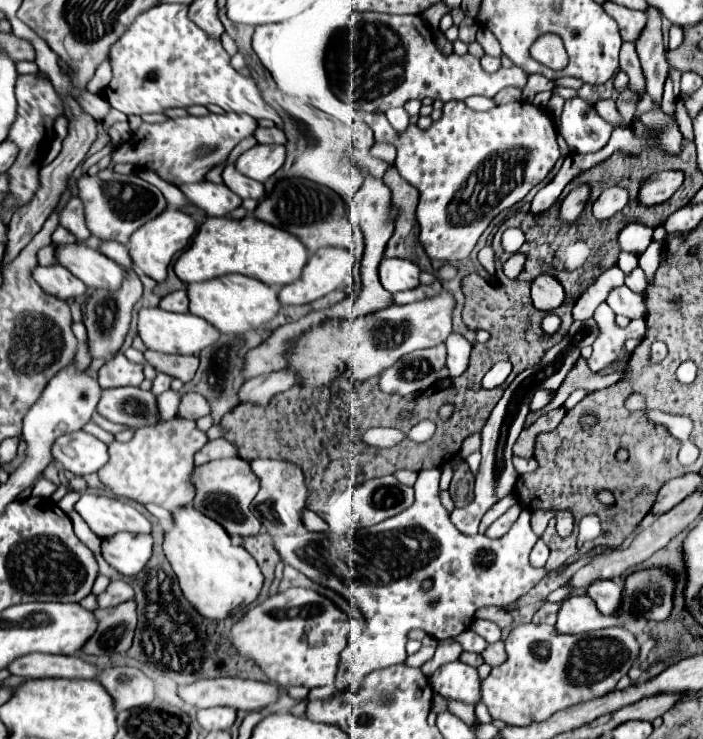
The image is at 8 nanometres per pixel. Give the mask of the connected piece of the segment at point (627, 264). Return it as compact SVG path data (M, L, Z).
M621 251L618 259L618 266L627 275L638 266L638 259L631 253Z

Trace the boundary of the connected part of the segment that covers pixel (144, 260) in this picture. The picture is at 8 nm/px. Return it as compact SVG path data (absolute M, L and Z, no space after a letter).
M167 208L165 214L161 214L161 218L153 218L153 222L141 226L141 230L137 230L137 234L133 234L133 238L129 240L127 246L129 246L129 254L135 262L135 266L139 270L143 270L149 278L163 282L167 278L167 266L169 266L171 258L189 246L193 234L195 234L195 220L177 208Z

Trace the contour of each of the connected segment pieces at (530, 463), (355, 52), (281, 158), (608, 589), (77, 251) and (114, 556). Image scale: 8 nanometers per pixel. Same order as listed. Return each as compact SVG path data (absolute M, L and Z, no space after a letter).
M513 456L513 464L515 464L515 470L519 474L525 474L525 472L533 472L537 468L537 462L533 458L521 458L521 456Z
M353 12L349 16L349 48L337 52L337 58L329 60L329 86L333 94L345 102L349 102L357 110L365 112L385 112L395 106L403 106L407 100L417 98L423 100L425 96L433 100L465 100L473 94L481 94L487 98L493 98L499 90L507 87L523 90L527 84L527 72L513 66L513 68L501 68L495 74L483 72L477 58L471 54L465 56L441 56L435 42L433 32L423 26L421 16L417 14L381 14L381 12Z
M255 144L239 156L237 170L257 182L267 182L285 164L285 146Z
M597 580L587 588L587 594L605 616L615 616L623 604L623 586L615 580Z
M69 244L69 246L57 246L57 258L61 258L59 264L69 268L77 278L81 278L89 288L103 288L109 292L115 292L123 286L125 280L125 268L117 266L111 258L105 258L95 248L89 248L87 244Z
M121 532L113 538L105 538L101 544L103 558L123 576L137 576L153 554L151 534L129 534Z

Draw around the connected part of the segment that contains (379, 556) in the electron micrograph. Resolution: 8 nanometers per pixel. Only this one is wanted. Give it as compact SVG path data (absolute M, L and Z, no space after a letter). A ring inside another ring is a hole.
M419 476L415 482L413 506L393 518L379 522L377 526L355 530L351 538L337 536L333 540L331 540L331 534L325 536L325 534L313 534L313 532L305 532L297 536L283 536L283 538L275 538L275 546L285 564L297 568L311 580L335 592L341 592L353 604L357 604L359 610L363 612L367 620L365 638L347 644L347 648L341 652L339 670L335 678L335 686L339 690L357 692L359 682L369 672L404 663L408 656L405 646L409 630L421 628L429 636L435 636L437 640L455 638L457 634L461 634L461 630L469 628L477 608L489 606L489 604L505 606L505 604L515 602L521 594L529 592L533 584L537 584L547 574L545 570L537 570L529 566L530 552L539 538L533 532L530 520L531 510L523 507L517 522L505 536L497 540L489 540L483 534L465 536L451 524L449 512L443 508L439 500L439 476ZM425 578L433 578L433 588L429 592L419 590Z

